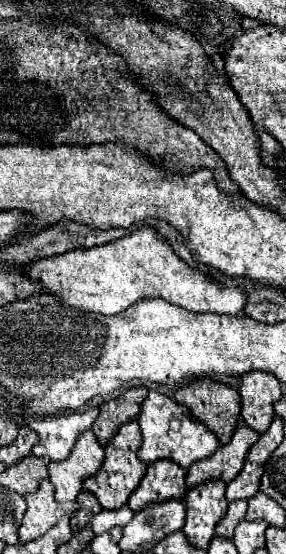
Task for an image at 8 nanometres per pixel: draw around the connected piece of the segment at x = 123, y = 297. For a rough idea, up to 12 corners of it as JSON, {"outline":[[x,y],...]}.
{"outline":[[151,227],[37,259],[67,307],[117,315],[145,297],[241,313],[241,289],[191,269]]}

